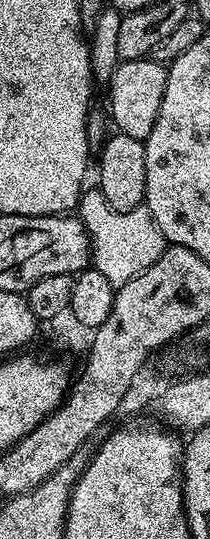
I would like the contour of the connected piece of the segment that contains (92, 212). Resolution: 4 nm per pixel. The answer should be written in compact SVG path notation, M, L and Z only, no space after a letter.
M92 188L82 192L75 213L89 233L92 268L106 277L107 283L119 287L135 275L147 271L147 267L151 267L151 263L163 255L167 242L145 204L126 213L115 211L109 207L107 199L103 199L100 188Z

